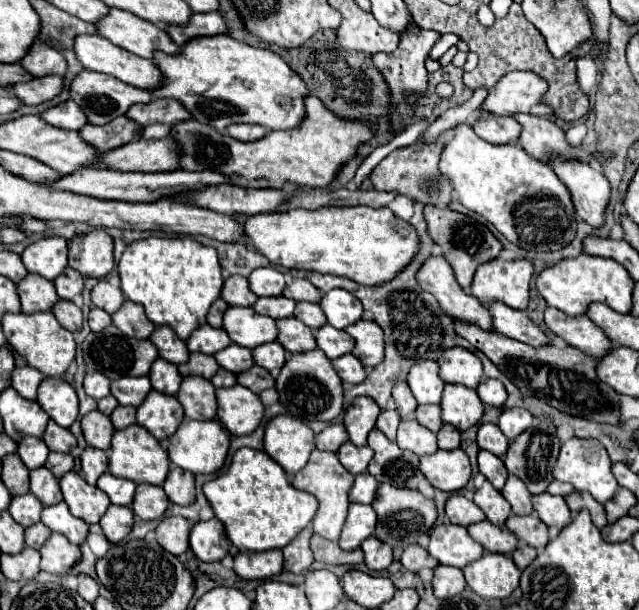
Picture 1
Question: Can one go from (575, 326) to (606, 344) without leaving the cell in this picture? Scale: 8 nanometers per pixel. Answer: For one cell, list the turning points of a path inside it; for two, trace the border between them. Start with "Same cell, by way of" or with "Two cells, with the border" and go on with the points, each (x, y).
Same cell, by way of (583, 342)

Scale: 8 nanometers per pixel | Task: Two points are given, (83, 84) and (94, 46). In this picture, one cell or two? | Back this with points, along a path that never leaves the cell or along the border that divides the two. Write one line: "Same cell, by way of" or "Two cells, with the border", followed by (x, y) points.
Two cells, with the border (83, 69), (111, 75), (132, 87), (151, 92)

